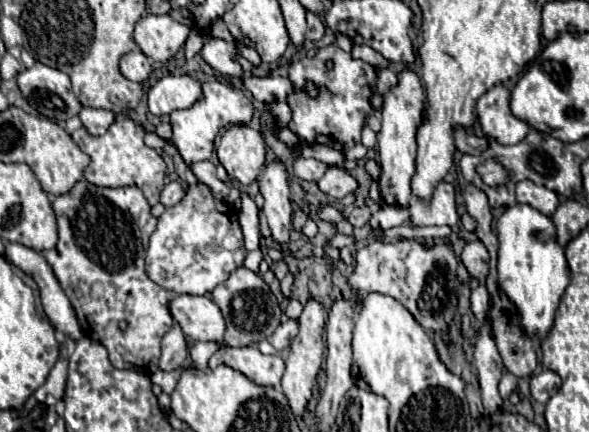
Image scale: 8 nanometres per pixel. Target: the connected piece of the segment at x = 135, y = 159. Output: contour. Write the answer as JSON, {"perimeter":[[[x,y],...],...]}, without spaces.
{"perimeter":[[[125,118],[121,122],[113,122],[103,136],[89,136],[85,128],[79,128],[71,134],[75,144],[89,154],[91,164],[85,168],[85,178],[95,186],[139,186],[151,206],[159,202],[159,194],[165,186],[165,162],[163,158],[145,144],[145,130],[133,120]]]}

